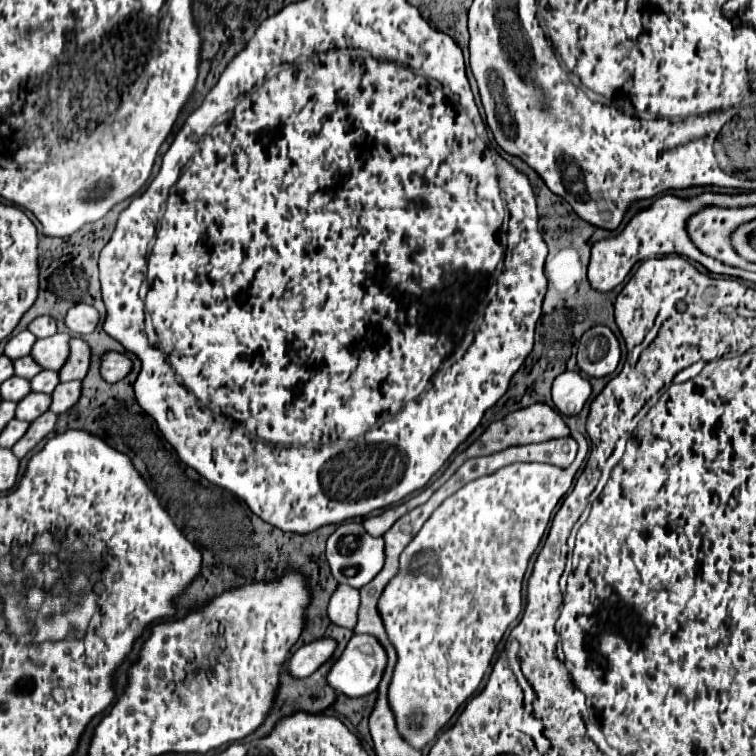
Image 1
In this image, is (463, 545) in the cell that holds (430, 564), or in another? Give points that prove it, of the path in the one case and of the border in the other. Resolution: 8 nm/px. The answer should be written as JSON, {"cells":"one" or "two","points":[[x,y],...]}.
{"cells":"one","points":[[432,561]]}

